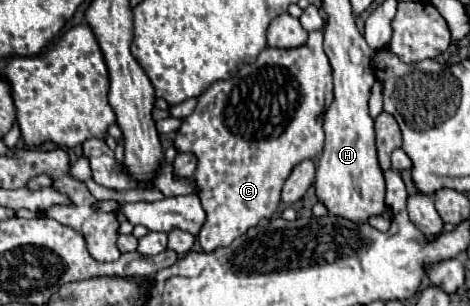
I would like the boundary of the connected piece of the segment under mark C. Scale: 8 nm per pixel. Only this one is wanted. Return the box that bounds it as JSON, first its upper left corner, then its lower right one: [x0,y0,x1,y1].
[174,31,332,251]

